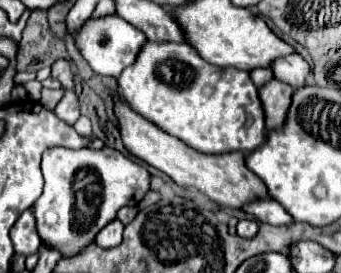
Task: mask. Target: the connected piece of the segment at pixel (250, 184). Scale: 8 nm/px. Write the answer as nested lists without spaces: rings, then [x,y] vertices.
[[[113,96],[113,104],[115,104],[115,116],[119,122],[121,140],[127,152],[147,162],[149,166],[157,168],[159,172],[167,174],[171,180],[175,180],[175,184],[193,186],[205,196],[209,196],[213,202],[217,202],[219,206],[227,206],[227,208],[241,208],[253,198],[269,198],[267,188],[263,188],[263,182],[257,176],[253,176],[251,170],[247,170],[243,152],[227,152],[227,154],[197,152],[195,148],[187,146],[179,138],[163,132],[153,122],[133,112],[121,96]]]

